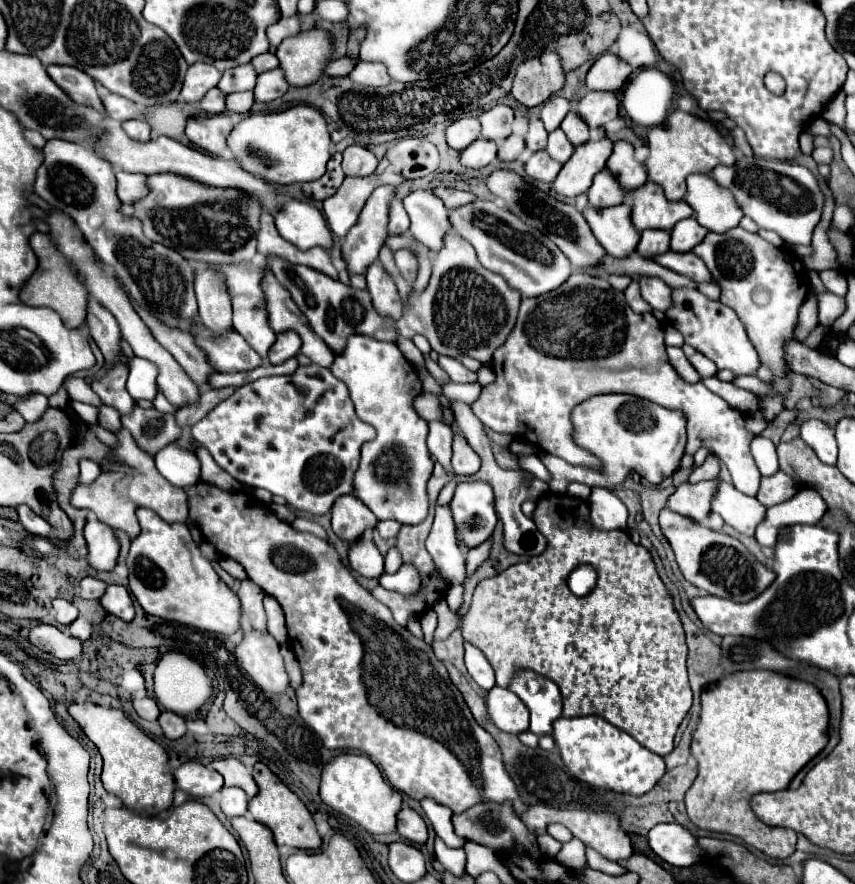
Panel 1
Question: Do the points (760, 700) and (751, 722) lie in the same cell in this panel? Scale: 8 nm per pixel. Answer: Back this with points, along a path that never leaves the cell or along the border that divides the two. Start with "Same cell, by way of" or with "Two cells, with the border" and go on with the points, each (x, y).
Same cell, by way of (753, 722)

